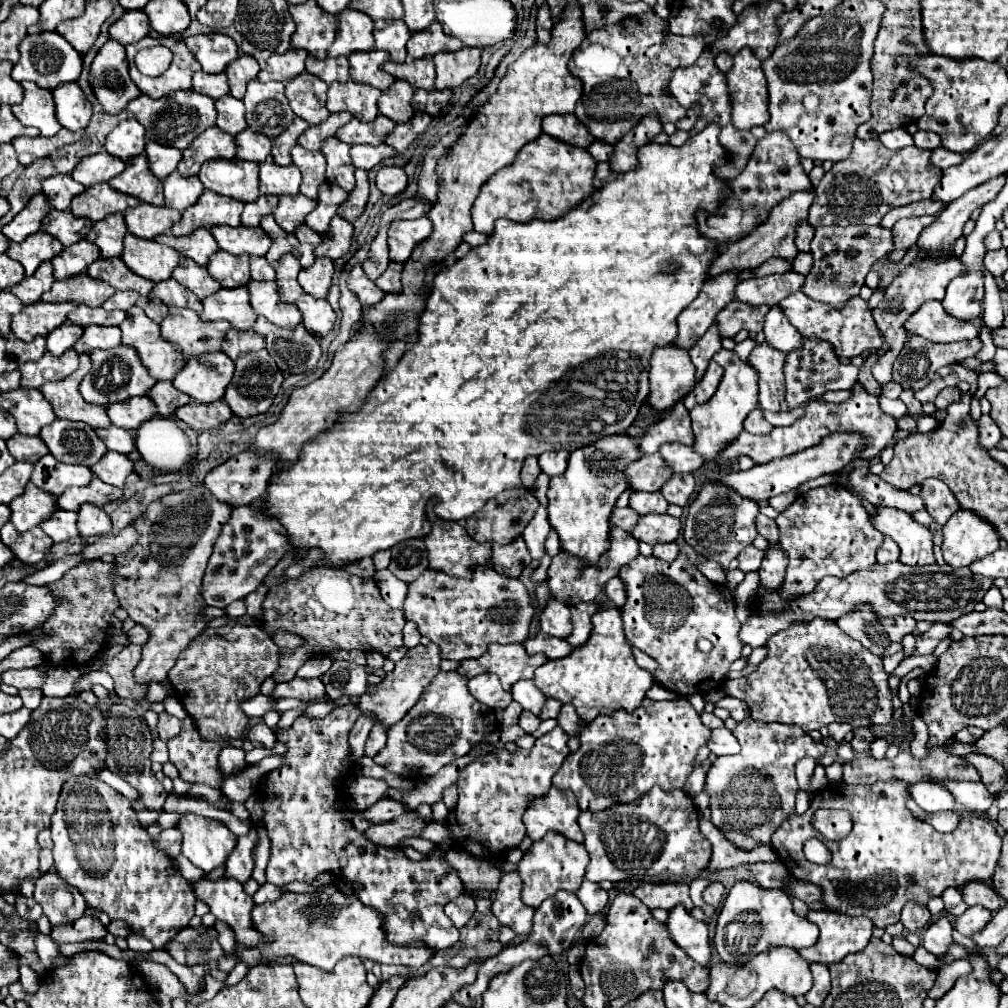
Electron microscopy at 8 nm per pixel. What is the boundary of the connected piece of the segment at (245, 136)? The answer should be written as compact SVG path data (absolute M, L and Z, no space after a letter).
M244 129L234 139L236 139L236 149L238 149L236 159L240 159L240 161L262 163L268 159L268 155L272 151L272 141L266 139L266 135L254 133L250 129Z

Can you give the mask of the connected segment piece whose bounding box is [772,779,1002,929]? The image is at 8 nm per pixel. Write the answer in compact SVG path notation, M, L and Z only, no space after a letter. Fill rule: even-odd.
M890 779L890 781L878 781L872 785L848 785L848 783L830 783L828 787L816 791L810 799L810 807L802 815L790 815L772 835L772 847L778 853L780 861L786 865L792 877L808 883L816 883L824 887L824 899L822 903L828 909L834 909L838 913L846 915L866 915L872 919L876 927L888 927L892 923L898 923L900 909L904 903L914 901L920 905L926 905L930 897L942 895L946 887L962 887L970 881L984 881L992 879L996 861L1000 857L1002 839L996 835L996 829L992 821L977 817L976 813L969 811L960 812L960 824L956 830L950 833L940 833L932 825L916 819L912 811L906 807L910 793L906 791L906 783L902 779ZM816 809L846 809L852 815L852 831L846 839L838 843L830 843L832 861L826 865L814 865L808 859L804 859L802 845L806 839L812 837L812 825L810 817Z

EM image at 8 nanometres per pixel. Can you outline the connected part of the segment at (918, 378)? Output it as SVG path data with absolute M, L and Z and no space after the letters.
M910 335L906 347L902 349L902 353L896 357L894 365L892 365L892 381L900 383L904 389L912 389L912 391L920 391L922 387L926 387L926 383L930 383L930 379L934 379L934 373L944 367L944 365L952 365L952 363L960 363L962 359L976 355L982 349L982 341L976 337L972 341L960 341L960 343L930 343L928 339L918 339L916 335Z

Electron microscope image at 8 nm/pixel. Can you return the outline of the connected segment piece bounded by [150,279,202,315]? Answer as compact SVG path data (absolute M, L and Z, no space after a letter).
M166 279L166 281L158 283L158 285L154 285L154 291L150 295L162 299L168 307L188 307L188 309L196 311L198 315L202 313L200 299L194 293L186 291L186 287L182 287L174 279Z

